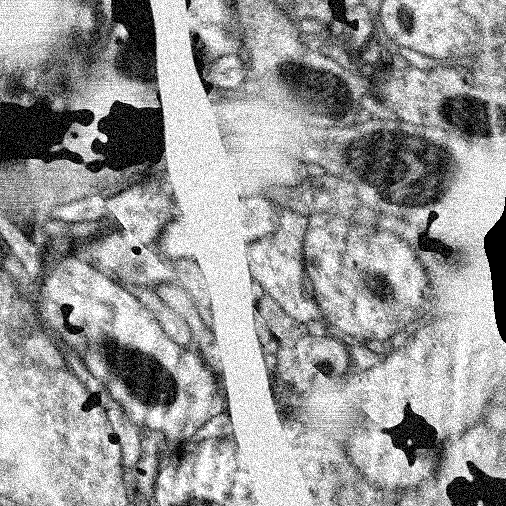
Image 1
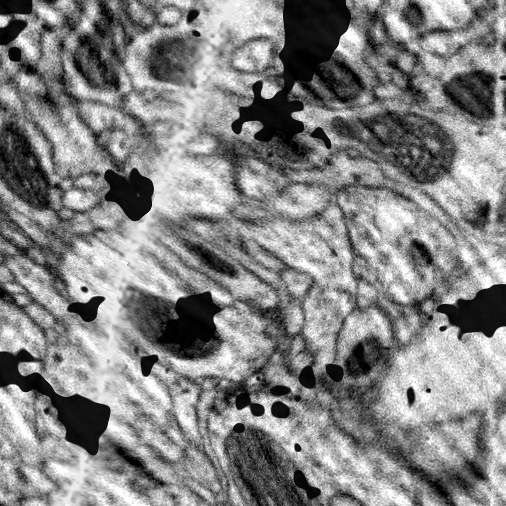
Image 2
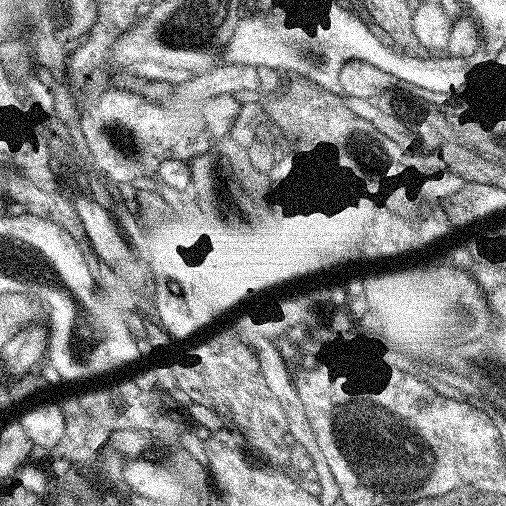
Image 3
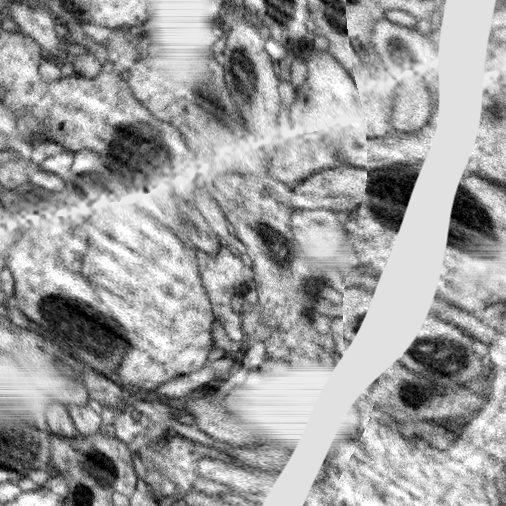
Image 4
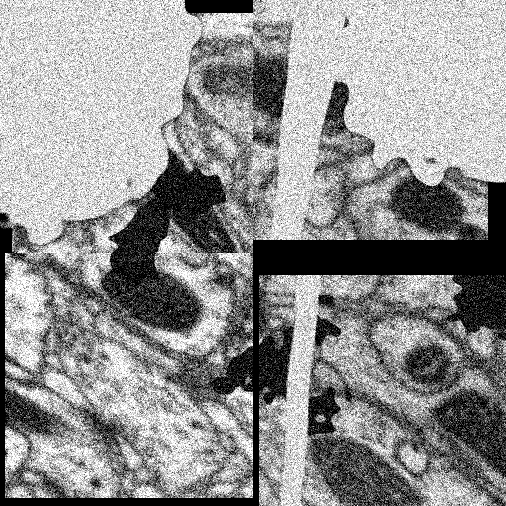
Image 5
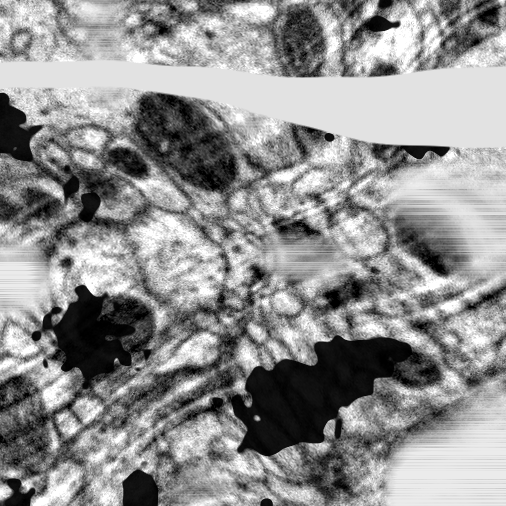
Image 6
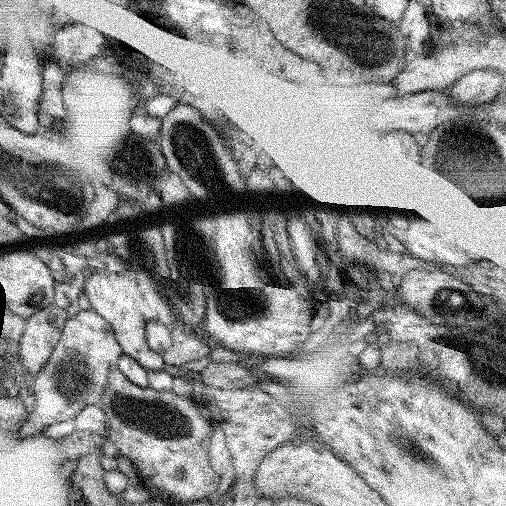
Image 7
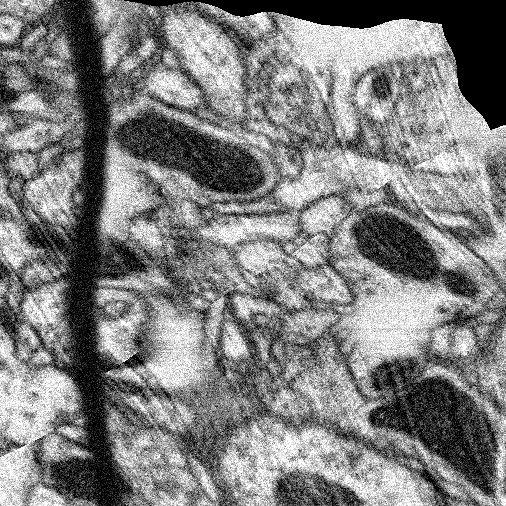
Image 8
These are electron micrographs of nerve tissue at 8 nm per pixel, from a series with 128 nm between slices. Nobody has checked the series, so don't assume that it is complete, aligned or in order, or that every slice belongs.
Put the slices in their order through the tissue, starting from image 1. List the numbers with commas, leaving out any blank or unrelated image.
1, 2, 3, 5, 8, 7, 4, 6

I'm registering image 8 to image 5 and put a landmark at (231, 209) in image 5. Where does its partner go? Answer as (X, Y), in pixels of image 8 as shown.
(156, 243)

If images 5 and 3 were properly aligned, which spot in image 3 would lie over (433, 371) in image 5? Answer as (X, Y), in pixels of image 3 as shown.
(461, 329)

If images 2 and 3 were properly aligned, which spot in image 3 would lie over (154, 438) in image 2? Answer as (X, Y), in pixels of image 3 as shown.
(251, 407)

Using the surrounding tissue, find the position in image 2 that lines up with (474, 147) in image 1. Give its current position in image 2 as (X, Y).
(476, 129)

